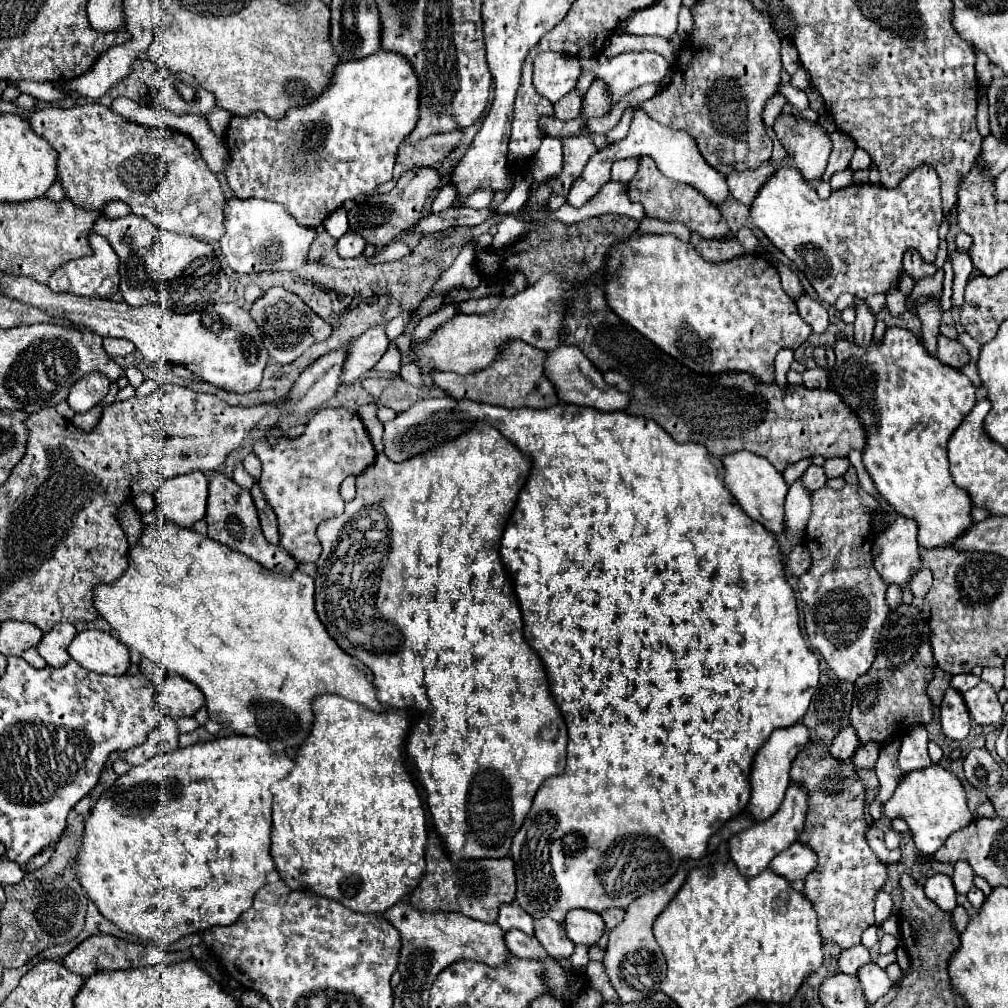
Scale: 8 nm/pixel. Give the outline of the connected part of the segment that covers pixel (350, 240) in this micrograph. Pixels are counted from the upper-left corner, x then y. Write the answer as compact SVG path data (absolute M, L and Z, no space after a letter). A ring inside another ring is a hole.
M351 232L341 236L337 242L337 252L341 258L359 258L363 256L363 250L365 250L365 240Z

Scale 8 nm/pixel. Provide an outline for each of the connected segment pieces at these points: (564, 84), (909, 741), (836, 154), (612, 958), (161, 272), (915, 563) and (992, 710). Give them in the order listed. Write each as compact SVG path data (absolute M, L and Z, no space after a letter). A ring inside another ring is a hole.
M541 52L533 64L533 86L535 90L551 102L557 102L561 96L573 90L575 80L581 76L577 66L579 58L557 54L557 52Z
M917 726L917 730L909 730L905 738L901 740L901 750L897 754L897 766L907 774L911 770L927 768L931 764L931 758L927 754L927 730L925 726Z
M839 130L831 132L829 138L831 138L833 148L831 148L831 156L829 156L825 174L821 176L823 182L829 182L835 172L849 168L851 156L853 156L853 152L855 152L855 148L857 148L857 144L855 144L847 134L843 134L843 132L839 132Z
M681 868L665 886L653 890L653 894L645 894L627 906L625 920L609 932L609 942L605 948L605 974L609 976L611 986L617 990L621 1002L637 1002L641 998L649 998L649 994L659 992L659 986L665 978L665 958L653 938L651 926L653 920L663 912L669 900L677 894L679 886L685 880L685 868ZM679 884L679 886L677 886Z
M135 214L117 220L99 216L93 224L93 232L105 236L119 256L119 288L125 302L131 306L143 306L151 302L179 314L189 314L205 310L207 304L219 302L229 292L227 276L223 274L211 244L203 240L187 234L159 230Z
M897 516L897 520L873 542L875 570L885 586L909 586L913 576L923 570L917 524Z
M979 682L975 688L963 694L965 704L973 720L981 726L997 726L1003 720L1003 706L997 700L997 694L987 682Z

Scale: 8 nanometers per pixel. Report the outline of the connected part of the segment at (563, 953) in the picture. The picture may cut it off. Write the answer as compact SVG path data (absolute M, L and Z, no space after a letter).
M539 918L535 920L535 936L555 960L571 958L575 944L569 940L563 924L553 922L551 918Z

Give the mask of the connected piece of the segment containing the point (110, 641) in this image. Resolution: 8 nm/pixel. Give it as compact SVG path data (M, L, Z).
M101 630L79 632L67 650L69 656L89 672L121 676L129 668L129 652L125 644Z

